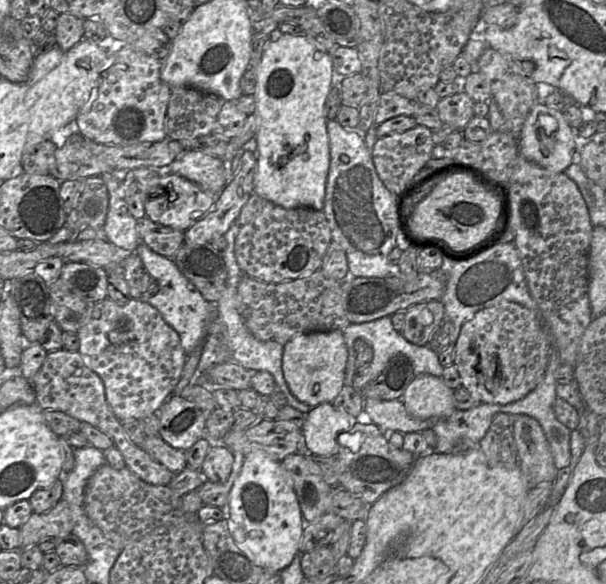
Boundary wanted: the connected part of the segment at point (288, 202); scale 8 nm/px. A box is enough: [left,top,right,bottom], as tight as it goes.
[254,34,333,210]

